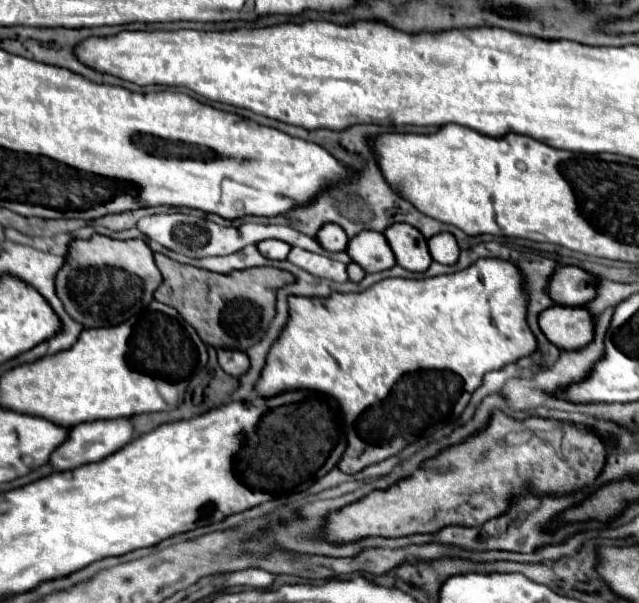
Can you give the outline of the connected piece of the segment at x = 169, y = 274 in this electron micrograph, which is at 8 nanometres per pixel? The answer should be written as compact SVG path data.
M154 253L154 263L162 273L162 285L156 289L154 299L174 307L178 315L196 329L204 345L210 345L214 349L222 347L246 351L248 347L258 343L274 317L276 291L282 285L294 281L292 273L276 267L250 267L232 271L228 275L218 275L176 263L160 253Z

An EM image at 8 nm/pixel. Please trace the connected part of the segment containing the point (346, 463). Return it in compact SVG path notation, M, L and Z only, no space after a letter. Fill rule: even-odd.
M478 259L474 265L468 269L462 269L452 275L438 275L438 277L428 277L428 279L384 279L374 283L370 289L362 293L332 293L330 299L320 299L320 297L288 297L288 321L284 329L280 331L280 337L272 343L270 353L266 357L266 365L262 369L260 379L254 385L256 395L260 397L272 397L284 391L298 391L298 389L308 389L308 391L318 391L328 397L332 397L342 413L342 423L344 423L344 433L346 433L346 451L342 459L338 461L338 469L352 475L362 471L368 465L380 463L392 455L398 455L406 445L416 443L420 439L428 439L434 435L434 431L454 423L464 407L468 405L472 393L476 387L480 387L482 377L488 371L502 369L508 363L518 361L520 357L530 355L536 349L534 335L530 333L526 325L526 297L522 293L522 279L510 261L502 259Z

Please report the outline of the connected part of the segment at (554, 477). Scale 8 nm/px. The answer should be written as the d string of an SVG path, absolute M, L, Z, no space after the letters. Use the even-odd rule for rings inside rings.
M494 411L486 429L482 429L478 435L472 435L464 443L442 451L438 457L426 461L412 477L394 483L386 491L372 491L360 501L344 507L342 511L332 513L328 517L326 537L330 541L346 543L362 537L404 537L412 533L434 533L446 525L476 527L496 515L502 515L508 509L508 499L512 495L526 493L528 483L534 487L538 495L572 493L580 489L582 485L598 477L600 469L604 467L606 453L608 447L604 447L600 437L584 427L538 417L516 421L502 411ZM510 433L520 433L520 445L508 443Z

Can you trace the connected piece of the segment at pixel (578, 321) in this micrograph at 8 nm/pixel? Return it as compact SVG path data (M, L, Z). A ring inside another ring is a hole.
M554 305L538 315L546 339L562 351L576 351L592 341L592 317L584 307Z

